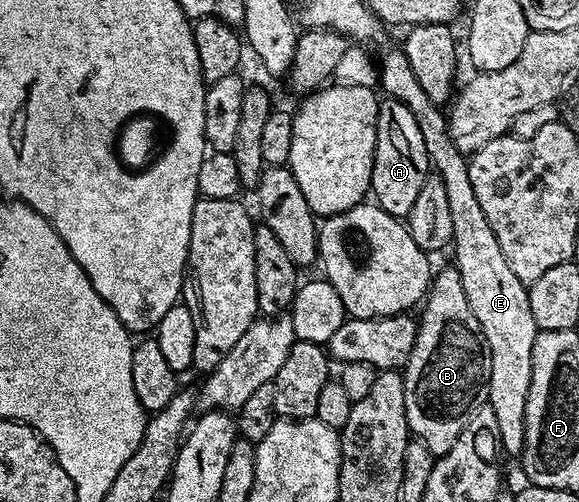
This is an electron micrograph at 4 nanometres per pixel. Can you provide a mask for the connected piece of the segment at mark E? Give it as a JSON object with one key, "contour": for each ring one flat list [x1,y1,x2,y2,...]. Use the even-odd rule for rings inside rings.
{"contour":[[399,46,379,56,378,83,381,88,384,86,383,94,387,98,402,101,402,105,414,113,422,141,426,141,429,164,446,185,450,222,454,225,450,244,451,250,456,250,454,265,462,277,466,301,470,301,470,309,474,309,474,317,478,317,478,325,482,325,482,333,490,349,487,406,492,407,492,419,496,422,501,449,512,457,519,457,526,441,526,397,530,393,530,365,534,361,534,341,538,330,534,313,530,313,528,287,514,277,514,269,510,269,502,254,502,245,498,245,498,237,494,237,494,229,490,229,490,221,486,213,482,213,482,205,478,205,474,185,470,185,468,159,450,137,447,114,438,104,430,101,430,97,426,97,422,85,418,85,418,80,414,78,414,69,410,69,410,61,406,61]]}

